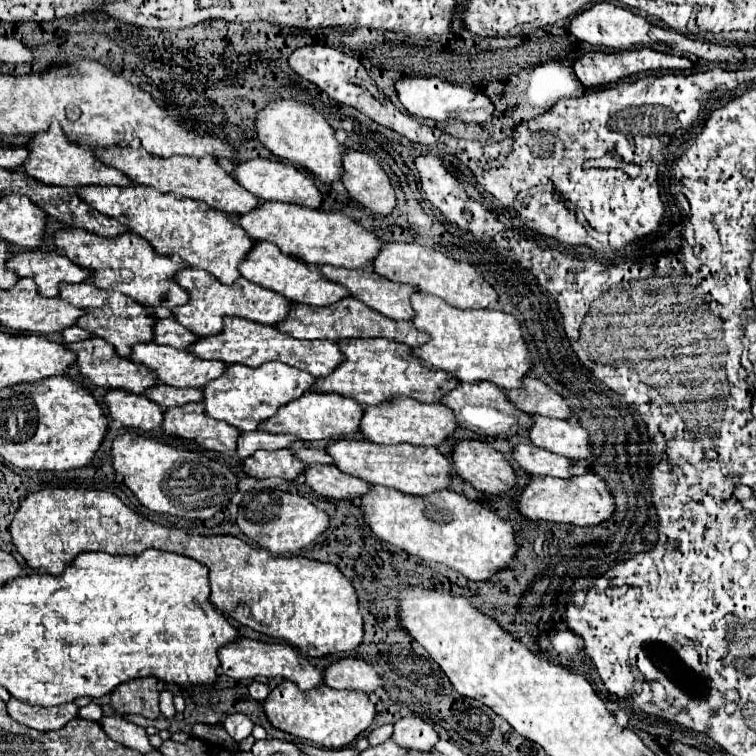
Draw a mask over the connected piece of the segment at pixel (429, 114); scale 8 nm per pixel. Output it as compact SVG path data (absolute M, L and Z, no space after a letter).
M404 78L396 82L396 90L398 90L398 98L404 104L404 108L416 118L428 118L436 122L462 120L466 124L482 126L482 124L488 124L494 116L494 104L486 94L466 90L462 86L444 82L440 78Z

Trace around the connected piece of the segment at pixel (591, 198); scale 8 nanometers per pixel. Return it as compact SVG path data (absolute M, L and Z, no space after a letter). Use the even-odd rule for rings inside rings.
M713 69L685 76L646 76L610 88L586 90L580 98L560 100L552 110L520 124L510 140L510 152L514 156L518 152L518 164L512 156L512 164L498 170L498 174L512 176L508 180L512 184L510 200L520 220L540 236L562 244L588 246L596 252L622 250L638 238L658 232L664 220L664 204L656 182L658 152L670 144L676 130L688 130L700 118L705 96L724 82L728 72L734 72ZM610 150L642 164L642 174L630 178L620 168L582 166L584 160L600 158ZM576 166L580 166L580 186L564 186L564 176Z

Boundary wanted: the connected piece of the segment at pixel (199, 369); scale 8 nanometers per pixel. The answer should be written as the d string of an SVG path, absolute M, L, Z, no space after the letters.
M154 342L134 344L128 358L132 362L144 364L148 370L152 370L162 384L176 386L176 388L202 388L212 378L220 376L224 372L224 368L226 368L226 364L220 362L220 360L202 360L202 358L198 358L198 356L186 352L186 350L176 350L176 348L170 348L170 346L160 346L160 344L154 344Z

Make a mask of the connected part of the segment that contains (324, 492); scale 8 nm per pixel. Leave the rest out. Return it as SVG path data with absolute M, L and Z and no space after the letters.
M334 464L308 466L306 474L302 476L306 486L310 486L318 496L324 498L336 498L336 500L358 498L370 488L370 484L338 470Z

